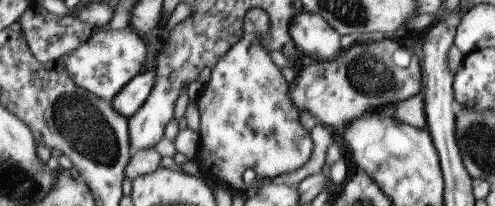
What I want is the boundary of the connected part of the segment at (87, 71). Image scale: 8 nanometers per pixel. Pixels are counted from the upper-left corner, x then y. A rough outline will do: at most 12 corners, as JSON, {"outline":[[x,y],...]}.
{"outline":[[95,29],[62,62],[79,88],[112,103],[139,74],[145,40]]}

